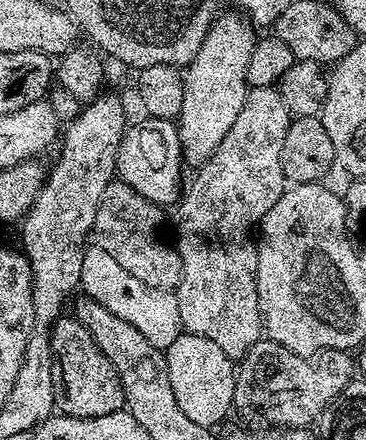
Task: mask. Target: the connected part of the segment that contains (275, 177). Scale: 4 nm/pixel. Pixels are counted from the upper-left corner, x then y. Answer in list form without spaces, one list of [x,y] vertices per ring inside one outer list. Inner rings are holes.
[[[278,88],[247,89],[236,124],[220,140],[220,148],[197,169],[194,183],[189,183],[176,206],[176,249],[182,261],[182,279],[176,293],[182,327],[189,334],[212,340],[235,360],[240,360],[264,334],[258,303],[256,231],[288,188],[282,153],[291,121],[288,104]]]

